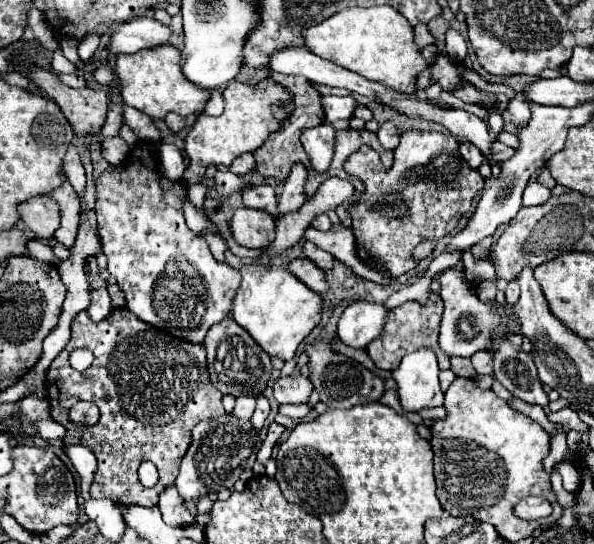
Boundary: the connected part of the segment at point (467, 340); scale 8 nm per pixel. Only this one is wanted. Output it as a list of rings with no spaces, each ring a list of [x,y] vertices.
[[[446,269],[440,275],[440,287],[442,287],[440,297],[444,301],[444,315],[442,315],[442,323],[440,323],[440,349],[450,357],[454,357],[454,355],[470,357],[476,351],[490,349],[492,325],[496,325],[500,321],[500,315],[512,313],[510,305],[496,303],[496,309],[494,309],[494,305],[486,305],[486,303],[478,301],[476,285],[466,281],[462,271],[458,271],[458,269]]]

